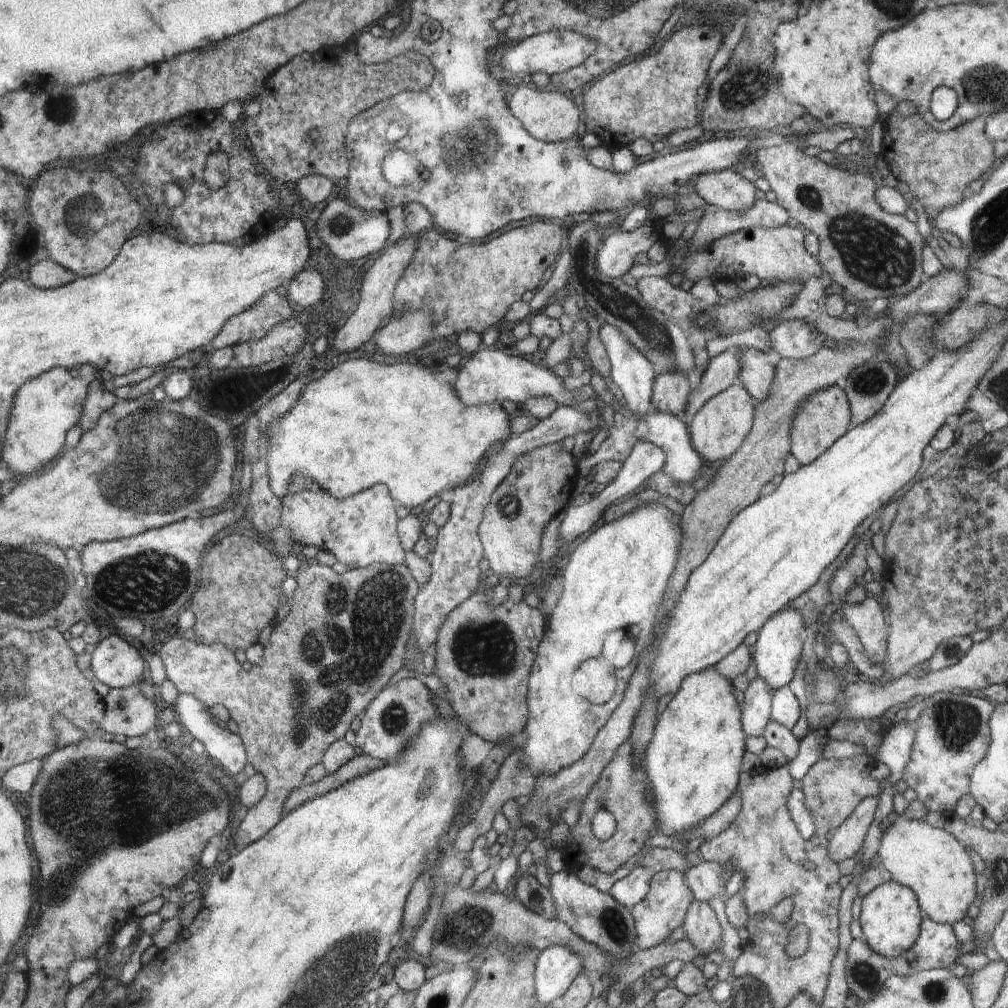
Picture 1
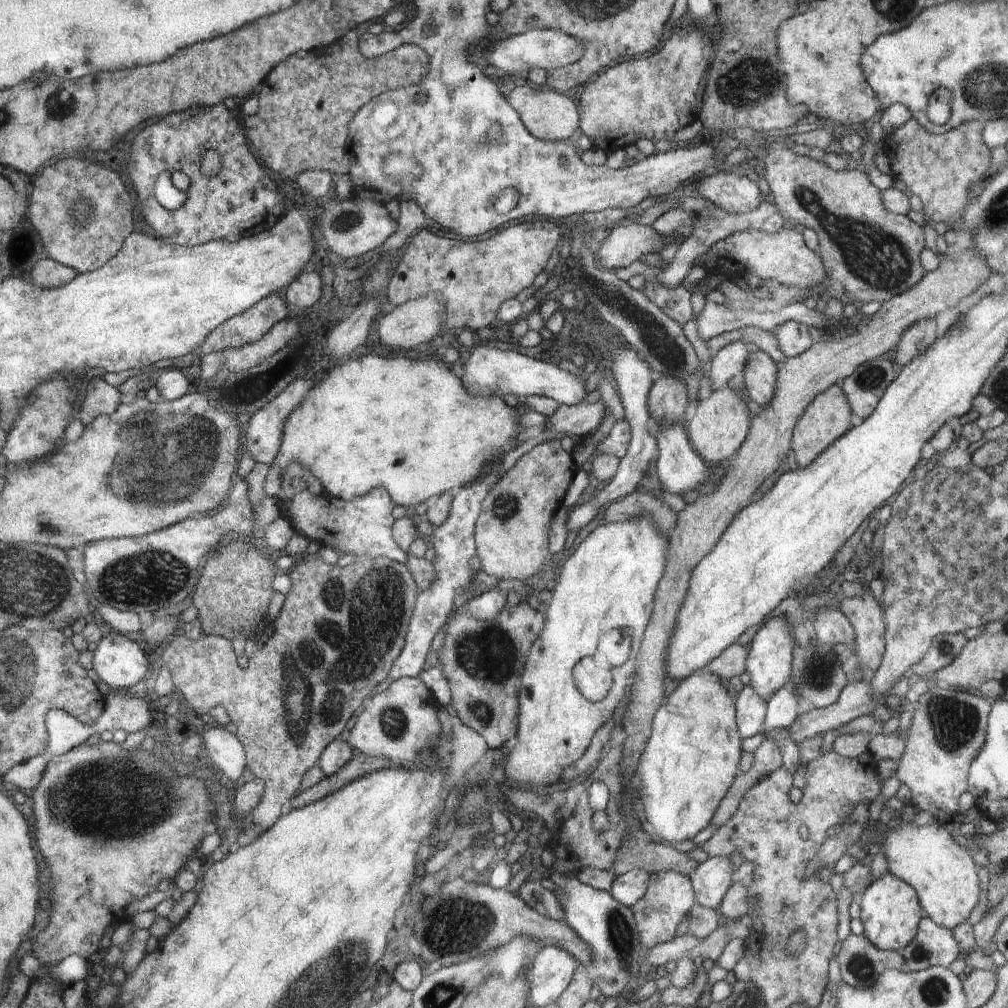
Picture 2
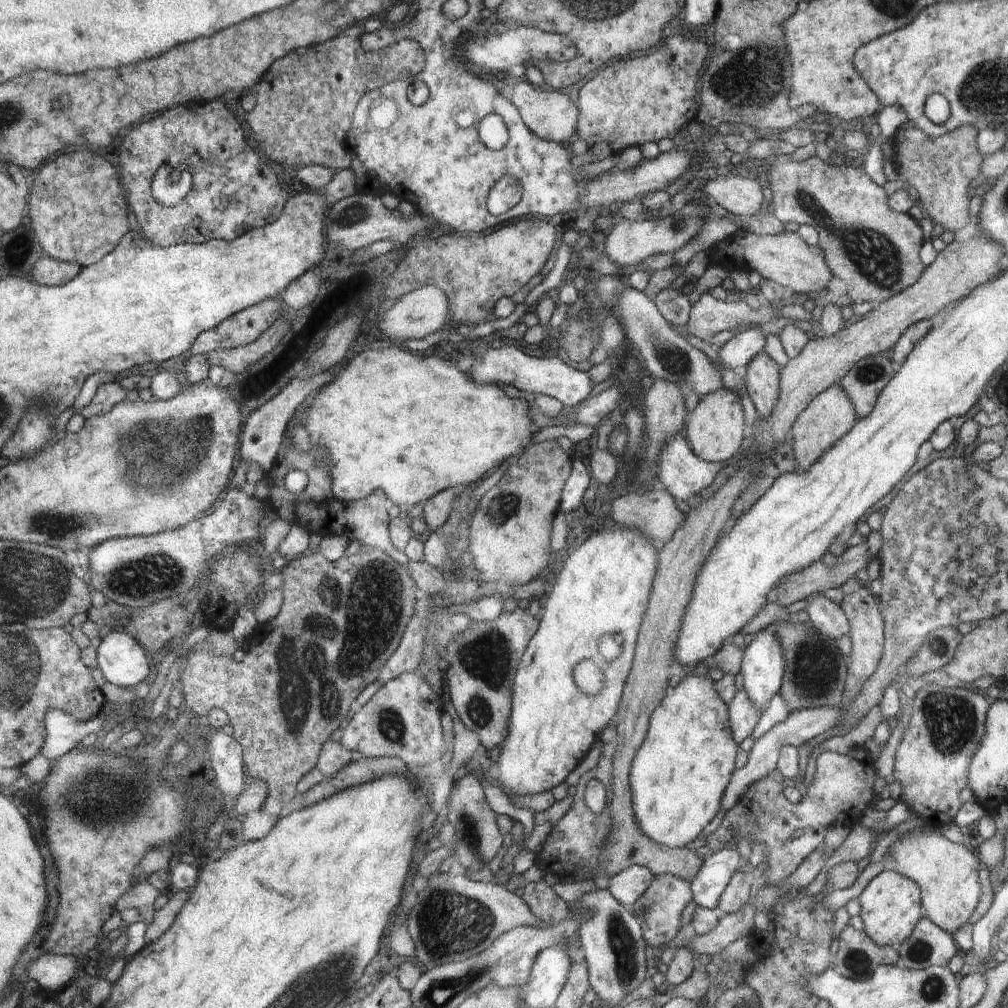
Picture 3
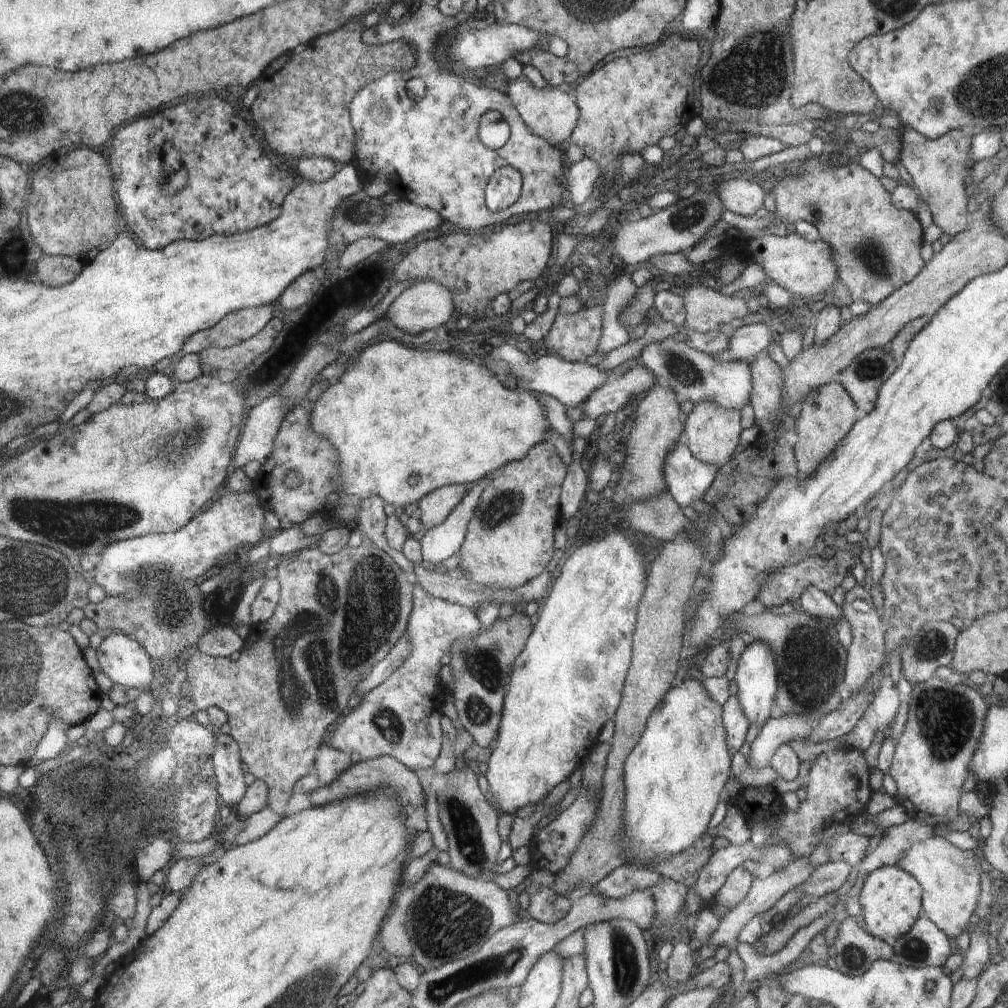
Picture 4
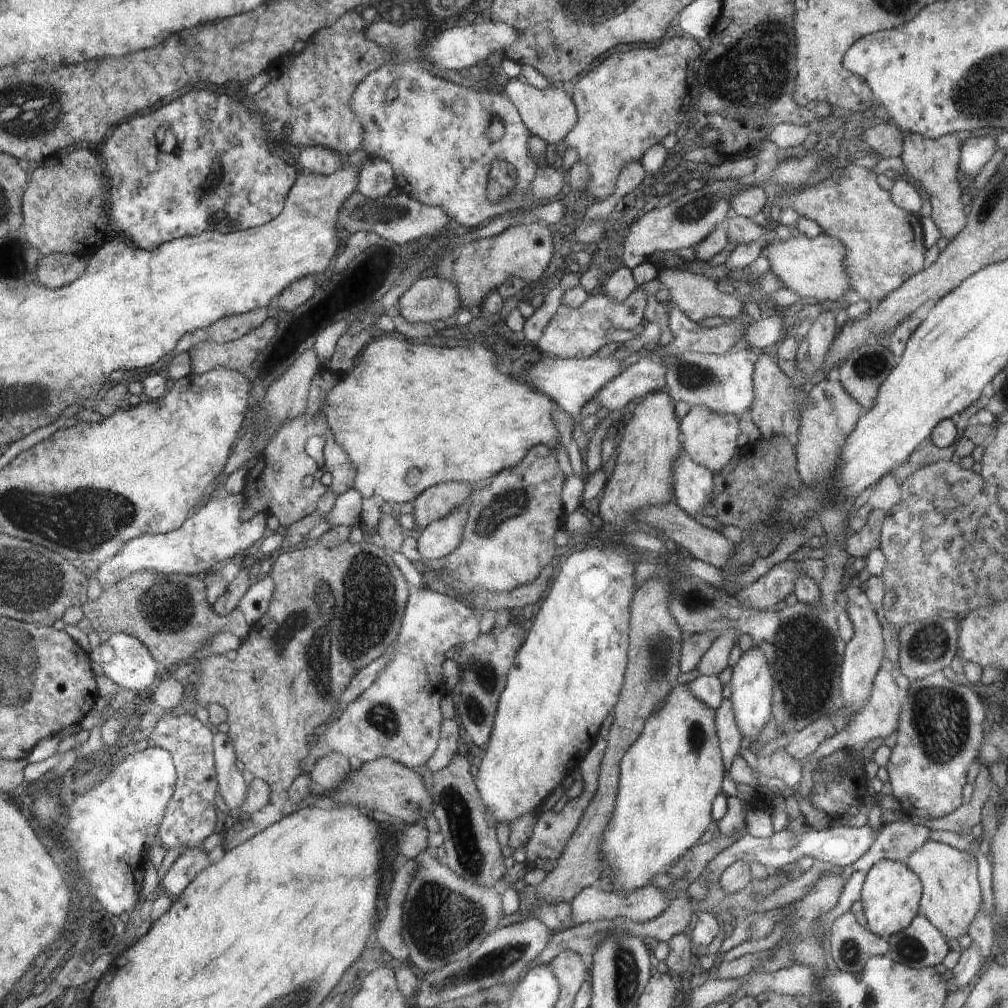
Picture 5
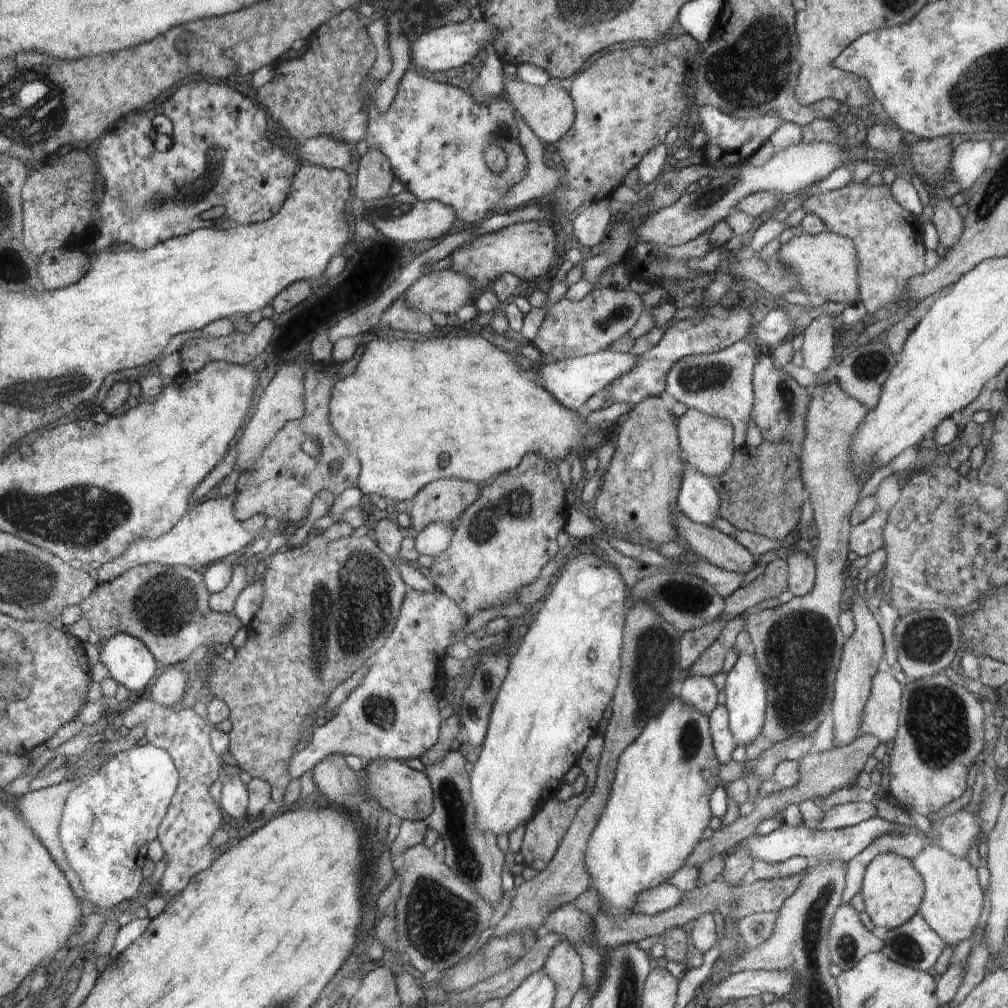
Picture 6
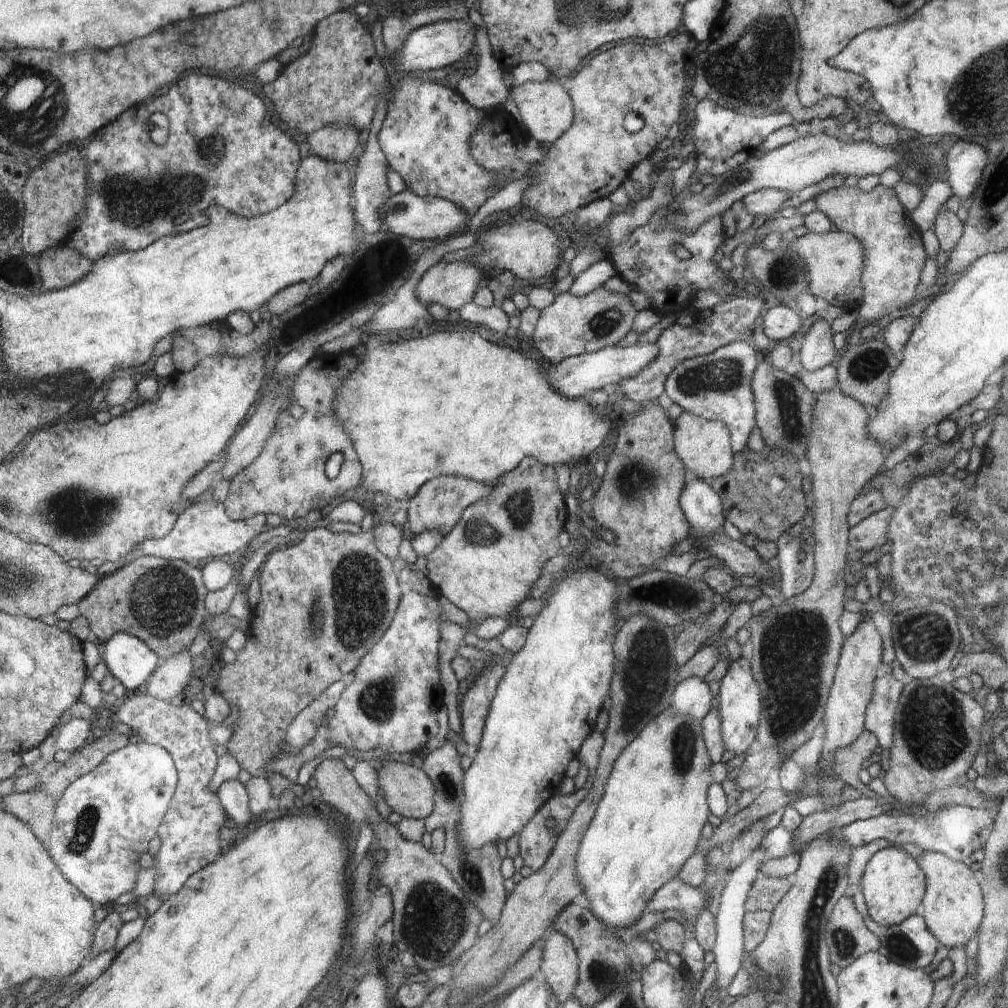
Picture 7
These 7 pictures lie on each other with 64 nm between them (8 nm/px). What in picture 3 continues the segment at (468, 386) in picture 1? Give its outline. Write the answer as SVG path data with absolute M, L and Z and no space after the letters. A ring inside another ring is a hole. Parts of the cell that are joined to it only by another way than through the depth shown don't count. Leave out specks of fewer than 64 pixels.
M515 343L502 348L479 346L471 350L477 361L469 369L469 374L474 374L474 379L482 385L506 384L514 386L520 392L532 392L536 395L548 395L559 400L564 407L574 407L589 397L594 384L588 372L578 372L568 367L558 358L538 358L525 354L516 349Z

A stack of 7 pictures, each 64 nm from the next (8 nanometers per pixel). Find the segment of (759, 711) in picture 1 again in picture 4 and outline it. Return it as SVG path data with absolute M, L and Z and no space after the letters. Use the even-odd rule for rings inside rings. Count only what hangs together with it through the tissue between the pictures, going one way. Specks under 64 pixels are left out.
M737 694L732 695L723 705L723 722L725 723L726 738L728 739L729 751L734 754L741 750L750 728L751 722L744 714Z

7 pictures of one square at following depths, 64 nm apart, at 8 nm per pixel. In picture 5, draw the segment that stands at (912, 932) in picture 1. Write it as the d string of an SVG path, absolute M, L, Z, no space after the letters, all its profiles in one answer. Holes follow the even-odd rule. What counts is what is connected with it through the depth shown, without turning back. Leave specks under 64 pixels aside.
M881 860L867 873L861 890L860 902L866 916L870 930L882 938L890 938L893 934L910 926L918 914L920 894L924 893L924 886L920 886L921 879L906 862Z

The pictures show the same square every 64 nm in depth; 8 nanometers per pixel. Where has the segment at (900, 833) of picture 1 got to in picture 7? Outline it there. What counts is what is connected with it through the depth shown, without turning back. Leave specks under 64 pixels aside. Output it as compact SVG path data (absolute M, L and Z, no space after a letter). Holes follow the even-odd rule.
M925 851L917 862L927 880L921 912L925 923L949 950L964 947L970 936L978 930L982 914L985 914L985 902L982 902L983 890L980 890L974 872L968 868L965 861L955 861L949 855L938 851Z

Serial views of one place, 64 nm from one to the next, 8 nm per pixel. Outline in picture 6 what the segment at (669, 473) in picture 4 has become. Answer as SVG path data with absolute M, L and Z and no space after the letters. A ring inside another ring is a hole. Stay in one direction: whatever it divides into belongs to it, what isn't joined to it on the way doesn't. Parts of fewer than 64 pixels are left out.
M688 465L681 482L677 508L694 522L711 525L717 518L719 496L711 483L711 477Z

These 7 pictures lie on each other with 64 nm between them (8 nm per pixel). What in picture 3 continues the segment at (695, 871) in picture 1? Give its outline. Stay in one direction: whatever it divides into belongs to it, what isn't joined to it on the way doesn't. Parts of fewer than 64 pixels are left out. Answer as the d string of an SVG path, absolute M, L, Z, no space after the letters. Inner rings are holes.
M734 846L708 854L691 880L693 900L698 907L714 909L732 875L742 869L744 862Z

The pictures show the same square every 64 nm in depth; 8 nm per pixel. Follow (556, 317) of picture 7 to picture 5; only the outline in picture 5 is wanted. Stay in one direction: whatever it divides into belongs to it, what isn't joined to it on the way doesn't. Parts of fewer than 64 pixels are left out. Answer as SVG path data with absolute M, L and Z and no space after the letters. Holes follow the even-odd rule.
M638 287L621 303L613 303L607 295L589 296L588 300L578 309L572 310L566 305L560 305L550 319L543 335L536 344L531 345L541 356L552 356L561 359L587 359L596 356L596 352L607 344L607 334L610 329L632 331L644 318L644 309L648 304L646 291Z

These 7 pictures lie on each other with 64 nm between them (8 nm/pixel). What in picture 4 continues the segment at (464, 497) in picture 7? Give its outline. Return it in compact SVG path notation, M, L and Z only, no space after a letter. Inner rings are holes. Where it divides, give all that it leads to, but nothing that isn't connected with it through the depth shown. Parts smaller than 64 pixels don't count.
M444 485L429 492L419 500L418 517L423 530L441 525L452 512L454 506L461 502L469 487L465 485Z

